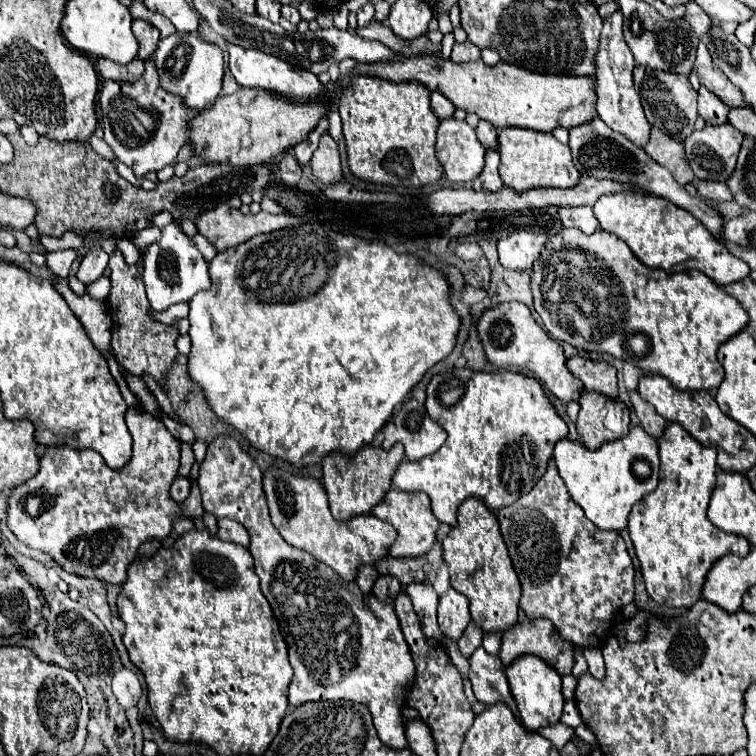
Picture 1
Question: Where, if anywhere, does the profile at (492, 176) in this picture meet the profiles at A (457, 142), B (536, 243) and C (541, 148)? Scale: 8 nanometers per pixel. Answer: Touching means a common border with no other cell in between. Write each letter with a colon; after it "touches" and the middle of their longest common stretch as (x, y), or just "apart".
A: touches (482, 168)
B: apart
C: touches (498, 168)

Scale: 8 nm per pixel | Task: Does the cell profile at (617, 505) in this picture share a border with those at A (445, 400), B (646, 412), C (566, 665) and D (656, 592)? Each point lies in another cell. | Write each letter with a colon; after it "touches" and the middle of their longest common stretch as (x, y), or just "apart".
A: touches (555, 445)
B: touches (647, 432)
C: apart
D: touches (655, 487)

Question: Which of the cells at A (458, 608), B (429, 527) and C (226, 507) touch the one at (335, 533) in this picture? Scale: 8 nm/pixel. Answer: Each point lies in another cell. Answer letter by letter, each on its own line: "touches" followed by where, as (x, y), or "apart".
A: apart
B: touches (390, 523)
C: touches (296, 546)

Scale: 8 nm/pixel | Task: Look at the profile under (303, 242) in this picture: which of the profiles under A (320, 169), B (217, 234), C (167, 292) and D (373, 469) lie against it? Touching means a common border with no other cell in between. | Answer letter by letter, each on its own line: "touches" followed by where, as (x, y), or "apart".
A: apart
B: touches (260, 234)
C: touches (203, 290)
D: touches (358, 450)

